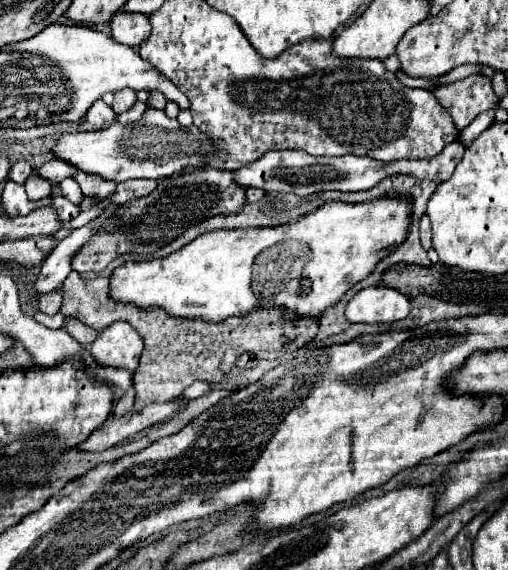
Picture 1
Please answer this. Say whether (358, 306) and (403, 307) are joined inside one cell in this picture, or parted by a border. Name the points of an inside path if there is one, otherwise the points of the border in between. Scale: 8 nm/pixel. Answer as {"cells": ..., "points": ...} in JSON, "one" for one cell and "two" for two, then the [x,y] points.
{"cells":"one","points":[[395,299]]}

